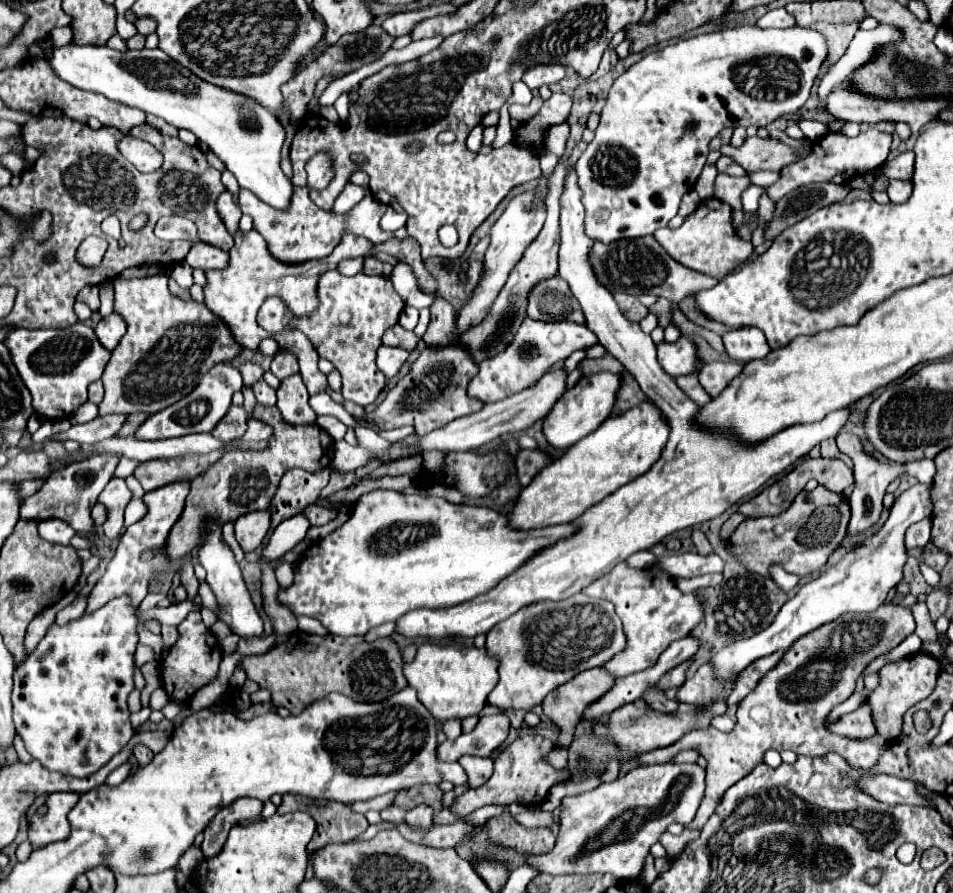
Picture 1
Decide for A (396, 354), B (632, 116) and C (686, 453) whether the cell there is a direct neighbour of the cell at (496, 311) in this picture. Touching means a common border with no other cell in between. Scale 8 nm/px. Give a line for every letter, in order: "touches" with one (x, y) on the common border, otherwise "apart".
A: apart
B: touches (580, 155)
C: touches (559, 218)

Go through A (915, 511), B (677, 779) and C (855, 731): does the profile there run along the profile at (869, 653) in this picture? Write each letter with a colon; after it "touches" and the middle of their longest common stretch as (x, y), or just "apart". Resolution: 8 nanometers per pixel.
A: touches (831, 621)
B: touches (701, 798)
C: touches (846, 737)

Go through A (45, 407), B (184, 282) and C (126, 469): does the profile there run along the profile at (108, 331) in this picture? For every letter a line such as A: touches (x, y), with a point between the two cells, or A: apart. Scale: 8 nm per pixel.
A: touches (100, 341)
B: apart
C: apart

